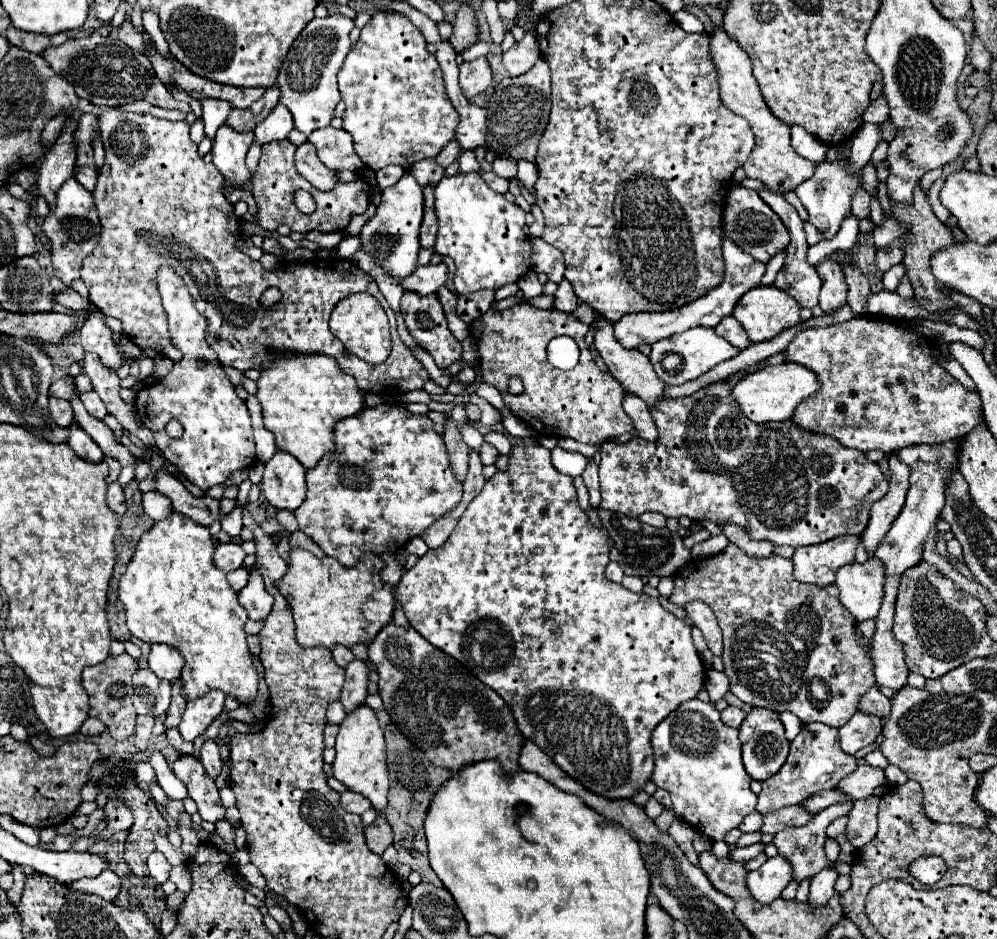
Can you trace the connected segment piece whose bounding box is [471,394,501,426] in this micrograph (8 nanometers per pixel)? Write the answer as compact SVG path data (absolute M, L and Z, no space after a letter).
M471 394L471 402L479 406L479 410L481 410L481 422L483 422L483 424L491 426L491 424L499 424L499 422L501 422L501 414L499 414L487 400L479 398L477 394Z

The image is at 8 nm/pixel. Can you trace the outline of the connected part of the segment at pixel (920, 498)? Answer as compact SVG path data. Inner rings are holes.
M951 440L939 446L929 446L929 444L915 444L909 448L903 448L897 452L899 460L909 466L911 470L911 488L907 492L907 502L899 514L899 518L893 522L889 536L881 542L881 548L877 548L875 556L883 562L885 566L885 600L879 612L879 634L887 634L893 628L893 614L895 614L895 600L897 600L897 588L901 582L903 572L909 568L917 566L921 562L921 552L923 552L923 542L929 534L929 530L935 526L939 520L939 512L945 504L945 488L947 488L947 478L949 472L957 466L957 452L959 452L959 442Z

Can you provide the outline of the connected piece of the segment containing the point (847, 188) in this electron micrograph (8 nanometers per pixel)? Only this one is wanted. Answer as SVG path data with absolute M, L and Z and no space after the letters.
M845 144L839 150L845 156L845 160L831 162L827 166L817 166L817 172L813 174L813 178L809 178L805 184L799 184L797 192L795 192L809 212L809 222L823 234L825 240L833 238L839 232L843 218L851 214L851 196L859 188L859 174L853 176L853 174L847 172L849 150L851 150L851 144Z

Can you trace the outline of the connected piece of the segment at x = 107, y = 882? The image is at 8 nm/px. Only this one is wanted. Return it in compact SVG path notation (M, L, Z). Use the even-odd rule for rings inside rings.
M105 870L101 876L77 880L73 884L69 884L69 888L79 890L79 892L97 894L97 896L101 896L105 900L117 900L117 896L121 892L121 880L119 880L119 876L115 872Z

